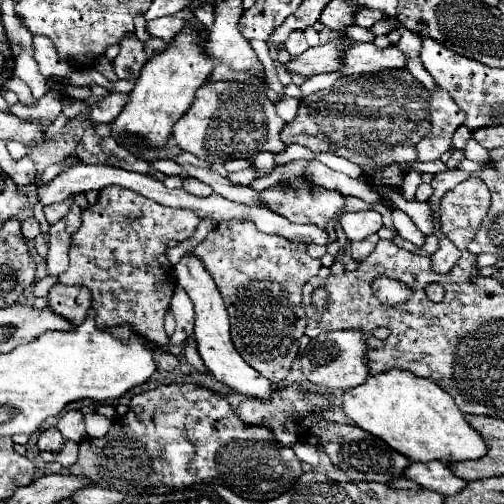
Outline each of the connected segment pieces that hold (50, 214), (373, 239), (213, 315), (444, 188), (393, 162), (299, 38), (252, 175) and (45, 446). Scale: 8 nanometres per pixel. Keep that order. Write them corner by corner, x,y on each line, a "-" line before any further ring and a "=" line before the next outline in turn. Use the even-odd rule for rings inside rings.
69,196
65,202
47,206
47,208
45,208
45,218
47,218
47,222
49,222
49,224
55,224
55,222
59,222
61,218
65,218
67,212
69,212
71,202
73,202
73,196
=
371,234
369,238
365,238
361,242
353,242
353,260
363,262
375,250
377,242
379,242
379,236
377,234
=
185,254
181,258
179,264
173,266
175,270
175,278
177,284
189,294
189,298
195,304
195,340
197,340
197,350
207,366
207,370
223,384
239,390
241,394
253,396
253,398
261,398
267,400
271,396
271,382
267,378
263,378
257,370
253,370
235,350
233,342
231,342
231,334
229,334
229,316
225,310
225,302
213,282
213,278
207,274
207,270
203,270
203,264
199,264
199,258
195,258
193,254
=
457,168
435,174
435,178
433,178
433,182
431,182
431,186
433,186
433,196
429,198
429,204
431,204
433,216
435,216
437,220
439,220
439,204
441,204
441,198
443,198
449,190
453,190
459,182
463,182
463,180
467,180
467,178
469,178
469,172
457,170
=
381,70
373,74
355,74
341,78
333,88
317,92
317,100
303,100
297,116
285,126
281,140
285,146
301,144
315,154
333,152
363,168
371,186
399,190
411,164
417,162
417,142
429,134
429,92
407,70
=
297,30
295,34
291,34
291,36
287,38
287,42
285,42
285,50
291,54
291,58
303,54
307,48
309,48
309,44
307,44
303,32
299,32
299,30
=
253,164
247,166
245,170
239,170
239,172
235,172
235,174
229,176
229,180
231,180
233,184
241,184
241,186
249,186
255,178
257,178
257,168
255,168
=
51,428
51,430
45,430
39,434
39,450
47,450
47,452
59,452
61,446
63,446
65,438
61,436
61,432
57,428

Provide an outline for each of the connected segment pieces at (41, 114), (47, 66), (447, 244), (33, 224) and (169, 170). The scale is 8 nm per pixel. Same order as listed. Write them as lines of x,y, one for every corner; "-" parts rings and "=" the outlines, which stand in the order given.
49,90
35,106
13,104
9,110
23,120
41,120
45,126
49,126
62,112
62,94
62,91
=
35,36
33,38
33,48
35,48
35,60
41,68
41,74
47,78
59,76
59,78
69,78
73,74
73,66
67,66
67,62
63,62
57,56
57,50
53,46
53,42
45,36
=
439,232
439,250
431,256
431,264
435,272
443,272
447,274
447,270
451,270
451,266
459,260
459,248
453,246
451,240
447,240
445,234
=
29,218
29,220
21,222
21,234
23,234
27,240
33,240
33,238
37,238
37,236
41,234
37,220
35,220
35,218
=
157,160
153,162
153,168
161,170
165,176
179,176
179,178
189,178
189,174
173,160

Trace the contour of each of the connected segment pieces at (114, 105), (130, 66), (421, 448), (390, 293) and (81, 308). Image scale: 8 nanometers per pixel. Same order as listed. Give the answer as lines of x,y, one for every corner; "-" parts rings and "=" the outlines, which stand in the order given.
111,92
107,94
105,98
101,98
99,104
95,104
91,108
91,118
95,120
95,124
101,124
101,122
113,122
119,112
123,110
123,106
127,104
129,100
129,94
119,94
119,92
=
129,34
119,46
119,56
113,60
115,74
119,76
119,80
137,80
141,68
149,60
145,54
145,44
135,34
=
407,370
371,374
361,386
345,390
343,412
363,430
387,442
411,462
463,462
479,460
487,454
487,444
469,426
455,400
429,378
419,378
=
377,278
373,282
373,288
375,288
375,296
385,304
403,304
411,296
411,290
407,290
407,286
391,278
=
57,282
47,294
47,306
57,316
69,320
73,326
79,326
87,318
91,306
91,292
85,286
67,286

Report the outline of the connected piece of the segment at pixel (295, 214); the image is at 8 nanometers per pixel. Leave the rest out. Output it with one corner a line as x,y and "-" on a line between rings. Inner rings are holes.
299,176
299,178
291,180
291,182
285,182
285,184
263,190
261,198
263,198
265,206
269,206
277,214
285,216
287,220
297,222
297,224
317,224
319,228
327,228
327,222
331,220
331,216
335,212
339,212
343,208
343,204
345,204
343,194
339,194
335,190
325,190
321,186
315,186
303,176

